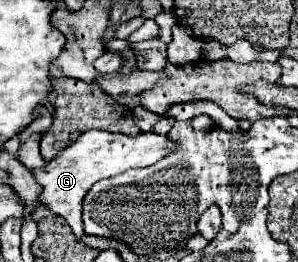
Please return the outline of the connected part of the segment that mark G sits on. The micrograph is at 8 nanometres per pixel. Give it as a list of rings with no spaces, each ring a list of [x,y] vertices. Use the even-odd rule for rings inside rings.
[[[85,131],[75,143],[65,147],[55,159],[47,161],[45,167],[31,171],[35,175],[35,181],[43,189],[37,201],[43,207],[51,209],[55,215],[61,215],[71,225],[75,239],[79,241],[83,237],[81,201],[91,189],[91,185],[97,183],[99,179],[115,177],[131,167],[153,165],[155,161],[163,159],[171,149],[175,149],[175,145],[167,141],[165,135],[157,135],[157,133],[139,133],[137,137],[131,137],[109,131]]]

